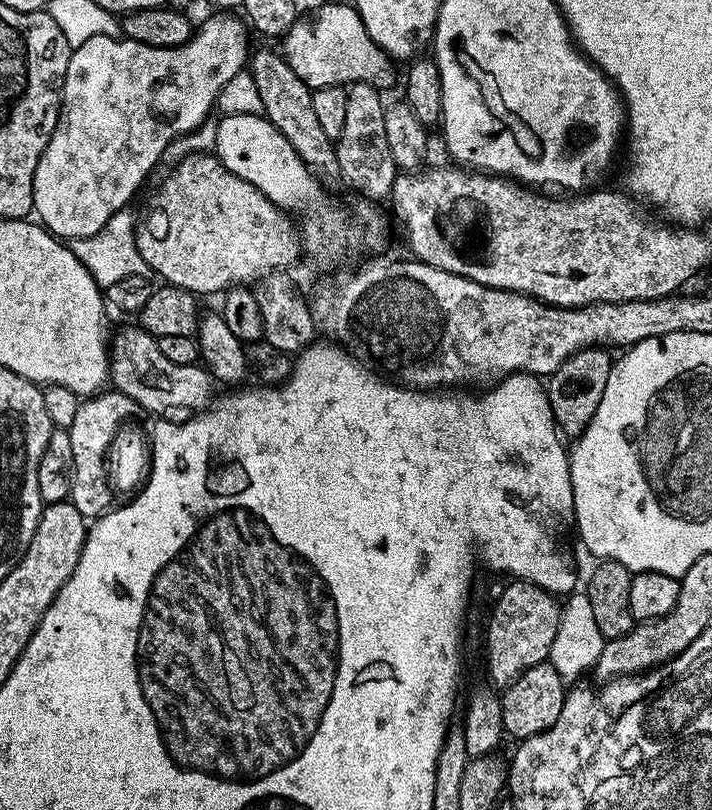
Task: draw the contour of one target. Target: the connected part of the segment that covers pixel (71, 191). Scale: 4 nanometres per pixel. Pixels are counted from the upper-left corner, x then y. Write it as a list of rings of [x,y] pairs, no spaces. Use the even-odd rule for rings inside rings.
[[[220,10],[215,13],[217,16],[208,16],[205,18],[201,24],[198,24],[198,27],[193,31],[192,37],[181,46],[181,48],[155,48],[154,46],[146,46],[142,42],[134,42],[127,38],[121,38],[117,36],[98,36],[94,38],[87,39],[86,42],[83,42],[77,48],[72,49],[72,57],[70,58],[70,66],[66,66],[66,78],[64,79],[64,94],[60,98],[60,121],[54,126],[54,134],[50,138],[50,142],[46,146],[46,150],[42,154],[42,158],[38,162],[38,170],[34,170],[34,190],[32,191],[32,207],[34,209],[35,215],[38,217],[39,223],[43,224],[53,236],[65,241],[71,242],[73,240],[81,240],[86,238],[90,234],[98,234],[98,230],[102,230],[102,226],[106,226],[106,222],[110,222],[110,218],[114,218],[114,214],[125,211],[129,207],[128,203],[132,200],[132,195],[139,190],[140,187],[144,184],[144,179],[155,170],[156,166],[161,163],[162,152],[166,149],[170,143],[174,142],[175,139],[178,139],[180,136],[186,135],[188,132],[193,132],[199,127],[200,124],[203,124],[209,119],[210,114],[208,111],[211,108],[215,109],[217,107],[218,101],[220,99],[220,92],[226,86],[226,82],[230,82],[230,78],[234,78],[238,75],[239,72],[245,67],[245,64],[249,61],[250,58],[250,49],[248,50],[248,32],[250,33],[250,28],[247,23],[239,15],[234,15],[231,11]]]

